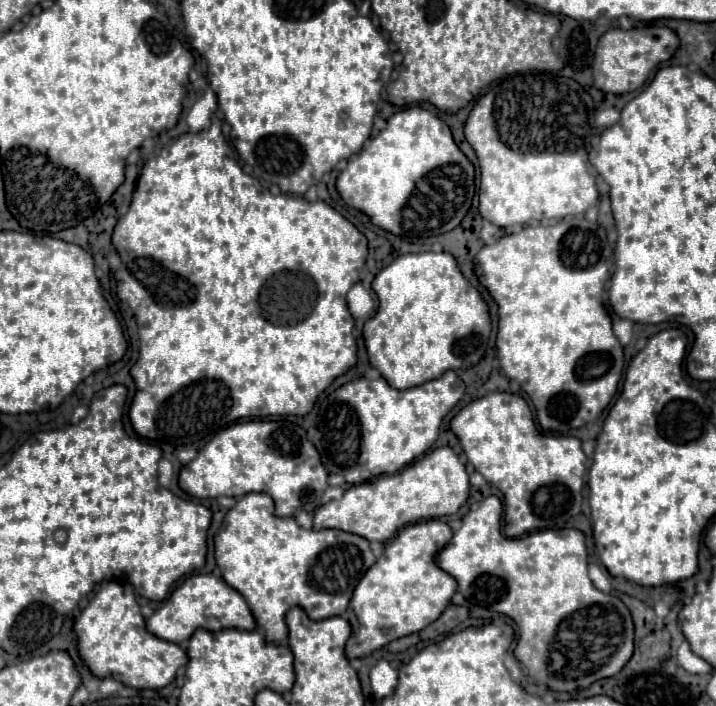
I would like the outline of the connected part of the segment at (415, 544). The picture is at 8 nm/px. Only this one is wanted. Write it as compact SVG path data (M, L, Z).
M424 520L424 522L404 526L398 532L398 536L386 544L384 554L376 560L376 564L358 582L358 586L352 594L352 600L350 600L350 608L354 610L354 614L358 618L358 630L354 632L354 636L346 644L346 656L350 660L368 656L374 650L380 650L380 648L384 648L386 644L390 644L398 638L420 632L424 626L434 622L446 610L446 606L450 604L450 598L454 596L458 584L448 572L438 568L434 558L450 538L452 538L452 530L446 522L442 522L442 520Z

